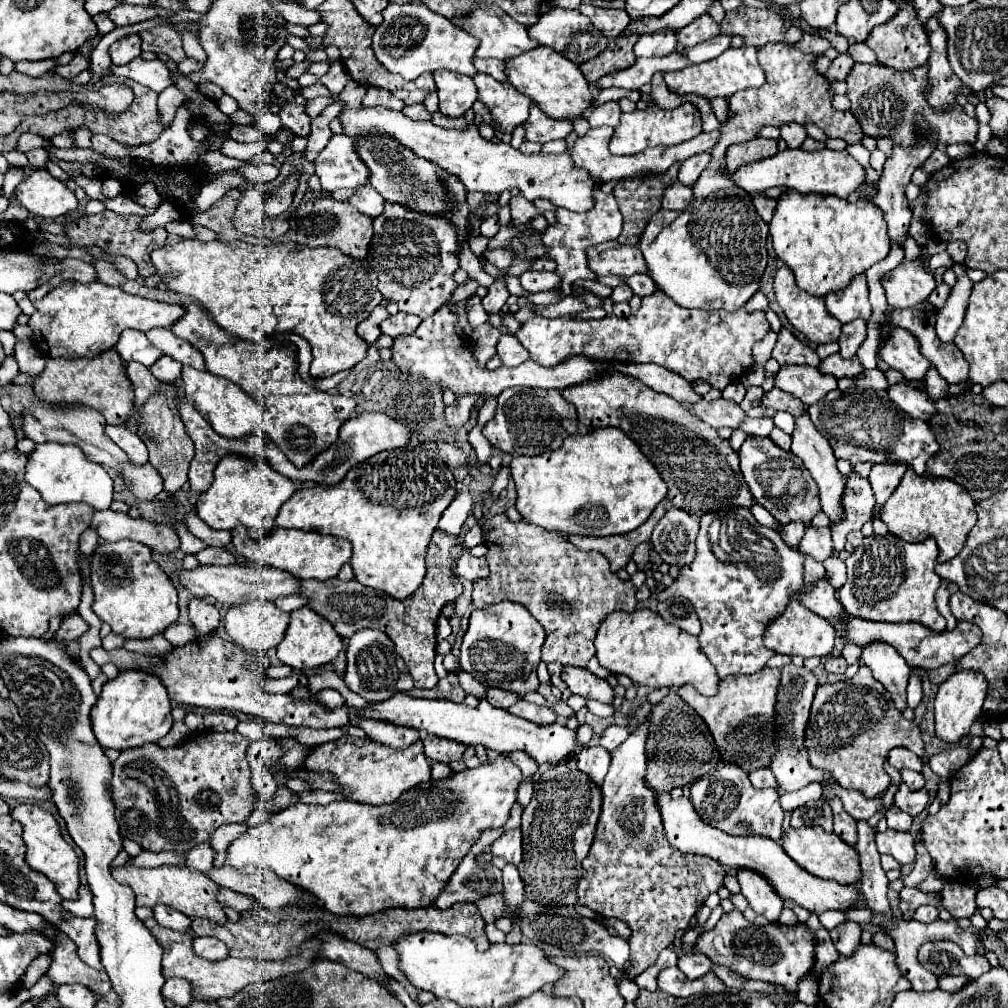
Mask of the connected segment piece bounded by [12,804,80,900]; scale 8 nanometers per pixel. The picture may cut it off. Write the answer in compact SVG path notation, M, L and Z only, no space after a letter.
M18 804L12 810L12 818L24 826L26 864L32 870L44 874L50 882L54 882L54 886L62 898L74 900L78 894L78 886L80 886L80 882L78 882L78 856L76 856L74 848L62 838L54 816L34 804Z

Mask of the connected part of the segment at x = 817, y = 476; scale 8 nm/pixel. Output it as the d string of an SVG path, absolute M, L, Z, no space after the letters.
M804 412L804 414L800 414L796 418L796 428L794 428L794 434L792 434L792 452L804 462L804 466L814 476L814 480L816 480L816 484L820 488L820 506L822 506L822 510L828 514L830 520L838 520L842 516L840 498L842 498L842 492L844 492L844 478L840 476L840 472L836 468L836 458L834 458L832 446L818 432L818 428L812 424L808 412Z

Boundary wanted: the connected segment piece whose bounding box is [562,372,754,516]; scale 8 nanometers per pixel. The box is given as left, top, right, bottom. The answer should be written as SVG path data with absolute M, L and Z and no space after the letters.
M604 372L594 380L586 380L562 390L564 400L576 406L578 422L588 428L616 426L624 430L656 466L668 484L668 500L694 516L728 506L750 508L754 498L738 468L738 454L728 440L718 440L712 426L684 410L668 394L660 394L642 384L634 376L620 372Z

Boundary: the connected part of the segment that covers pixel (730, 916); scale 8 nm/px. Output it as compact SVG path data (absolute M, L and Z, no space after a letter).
M734 909L724 914L714 930L698 936L696 952L708 956L714 964L738 972L744 978L782 984L786 990L796 992L798 978L808 974L814 964L814 944L814 934L804 924L784 926L774 922L768 926L756 926L748 922L740 910Z

